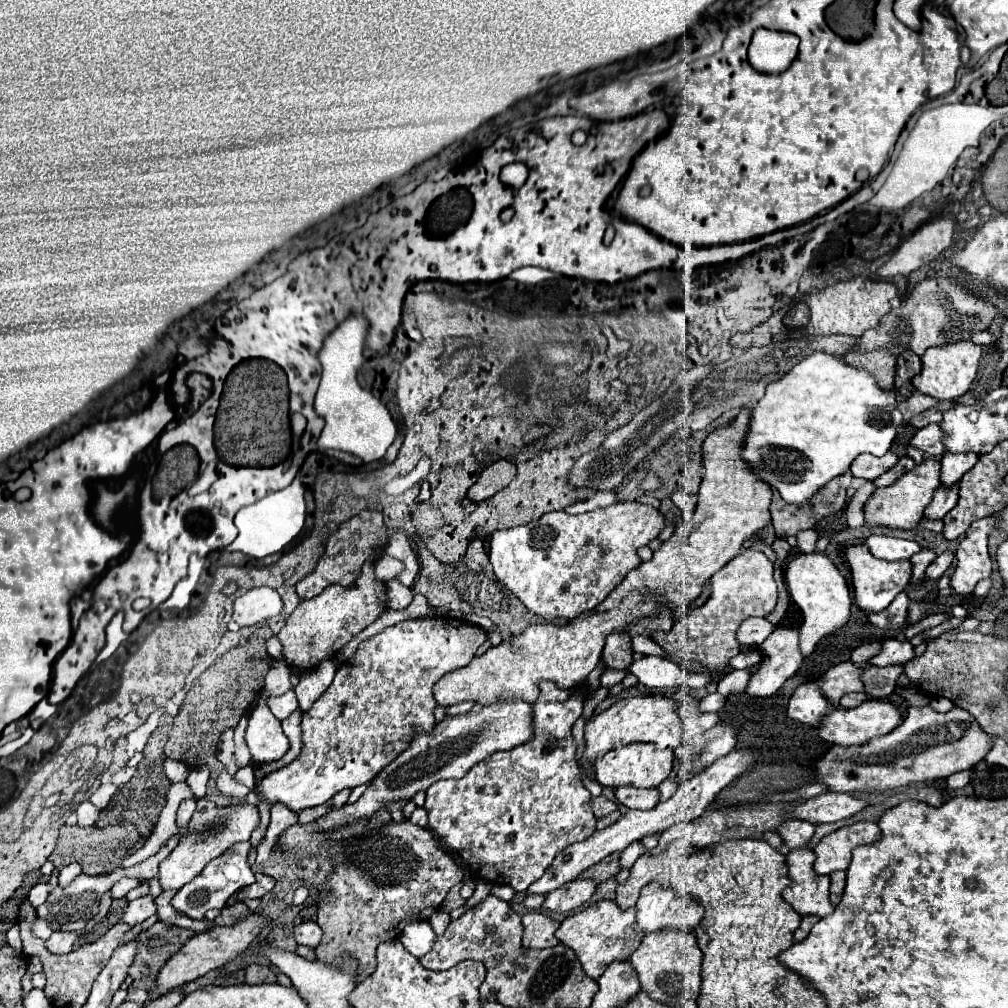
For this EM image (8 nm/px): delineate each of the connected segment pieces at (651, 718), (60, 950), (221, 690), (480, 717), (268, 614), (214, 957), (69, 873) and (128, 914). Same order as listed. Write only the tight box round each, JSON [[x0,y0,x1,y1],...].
[[580,694,684,780],[46,932,76,954],[166,624,272,806],[278,700,532,856],[234,586,282,626],[144,912,266,1006],[58,862,82,886],[122,896,156,926]]

